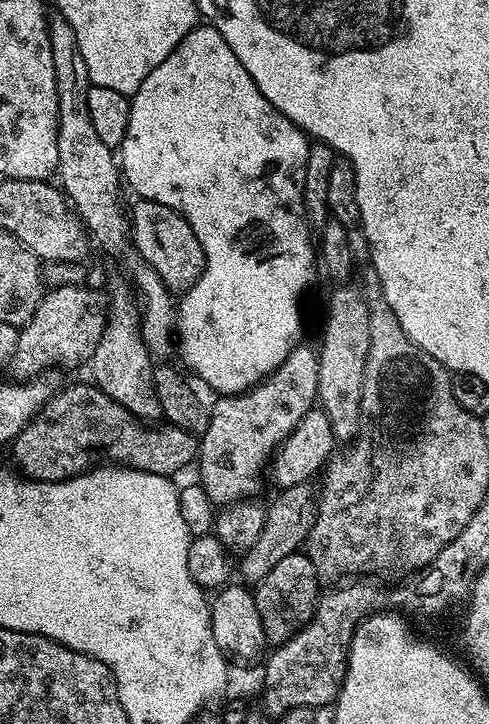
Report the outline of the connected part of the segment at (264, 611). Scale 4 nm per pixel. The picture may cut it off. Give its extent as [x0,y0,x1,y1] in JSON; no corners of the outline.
[255,550,318,646]

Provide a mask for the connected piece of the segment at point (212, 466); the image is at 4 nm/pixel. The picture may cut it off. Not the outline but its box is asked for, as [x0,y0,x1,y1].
[198,342,319,506]

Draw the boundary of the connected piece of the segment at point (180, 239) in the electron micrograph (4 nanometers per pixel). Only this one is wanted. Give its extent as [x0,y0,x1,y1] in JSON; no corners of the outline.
[130,199,204,292]

